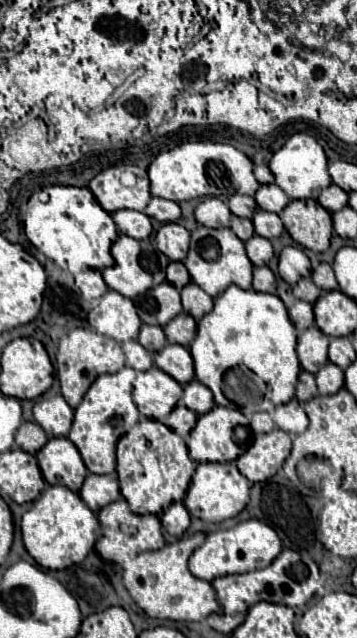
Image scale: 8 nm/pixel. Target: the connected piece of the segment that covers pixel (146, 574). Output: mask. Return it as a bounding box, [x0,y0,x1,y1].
[122,532,222,620]

